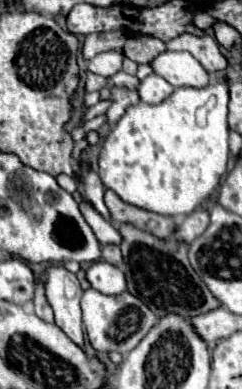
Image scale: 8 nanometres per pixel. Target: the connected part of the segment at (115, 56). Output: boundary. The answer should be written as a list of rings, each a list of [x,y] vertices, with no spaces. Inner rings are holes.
[[[117,49],[117,51],[103,51],[103,53],[95,55],[93,59],[89,59],[87,67],[89,67],[89,71],[93,71],[97,75],[111,77],[117,71],[121,71],[123,59],[125,59],[125,55],[123,55],[121,49]]]

